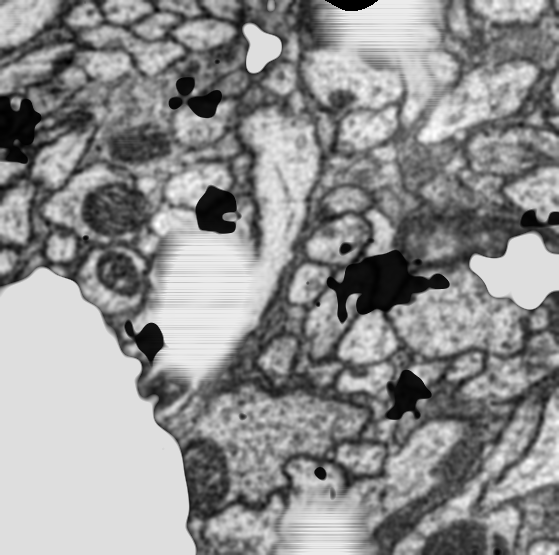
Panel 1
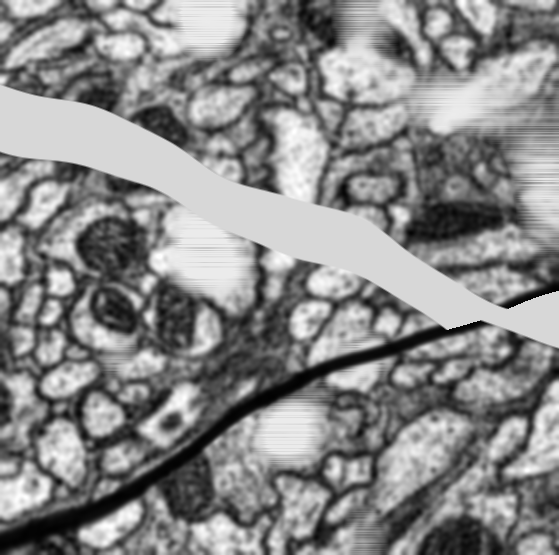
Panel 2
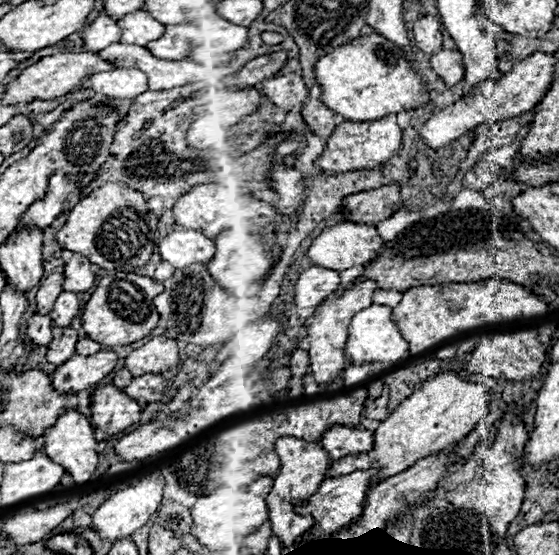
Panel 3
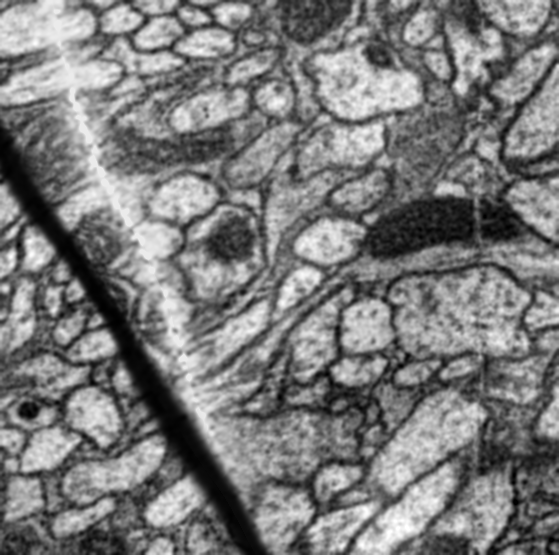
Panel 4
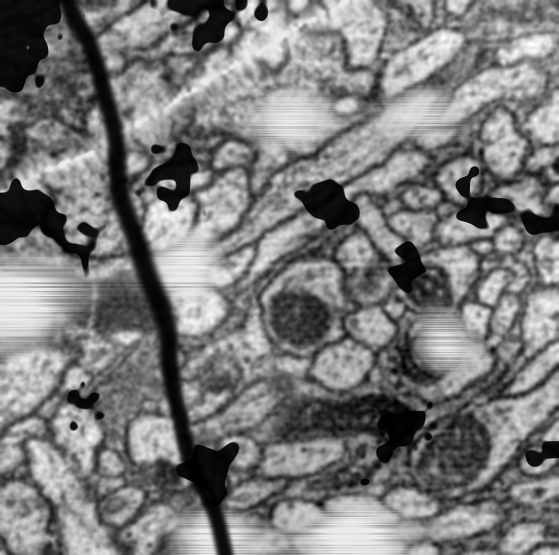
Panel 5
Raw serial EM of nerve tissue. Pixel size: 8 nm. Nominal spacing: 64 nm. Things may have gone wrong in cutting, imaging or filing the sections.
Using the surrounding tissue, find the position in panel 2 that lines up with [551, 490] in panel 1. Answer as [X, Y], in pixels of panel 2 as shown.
[545, 482]

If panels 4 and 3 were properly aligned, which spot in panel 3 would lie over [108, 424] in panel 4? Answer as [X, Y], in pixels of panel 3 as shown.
[87, 462]

